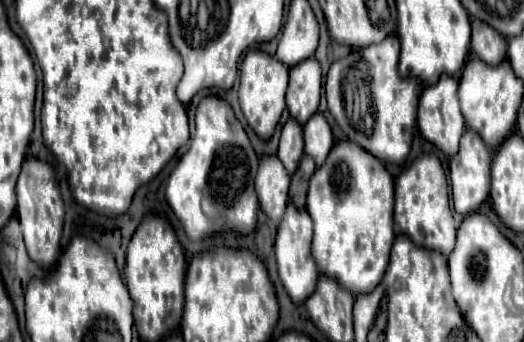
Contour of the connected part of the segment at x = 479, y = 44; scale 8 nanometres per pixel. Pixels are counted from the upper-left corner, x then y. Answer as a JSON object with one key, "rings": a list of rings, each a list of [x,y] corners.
{"rings":[[[472,18],[472,52],[486,64],[496,66],[506,58],[506,38],[486,22]]]}

